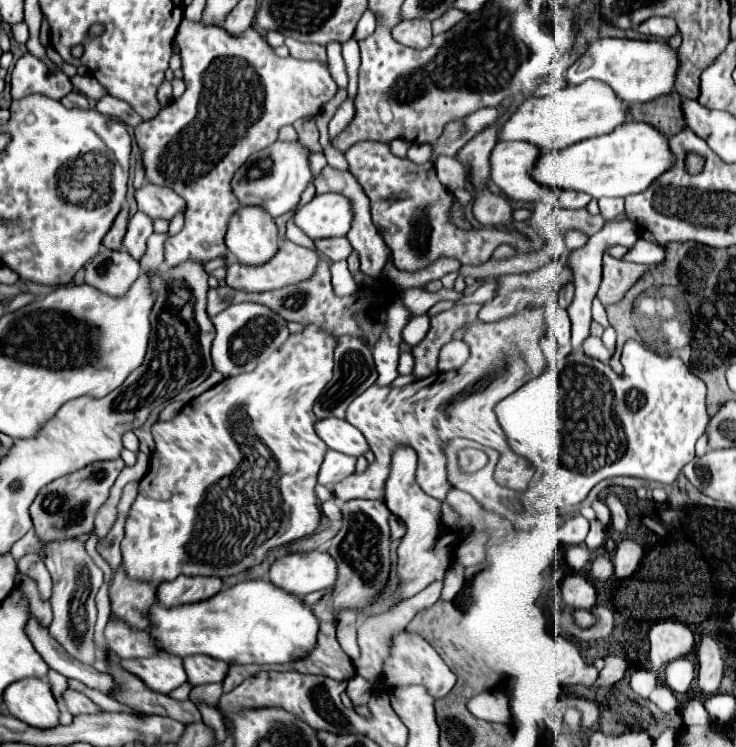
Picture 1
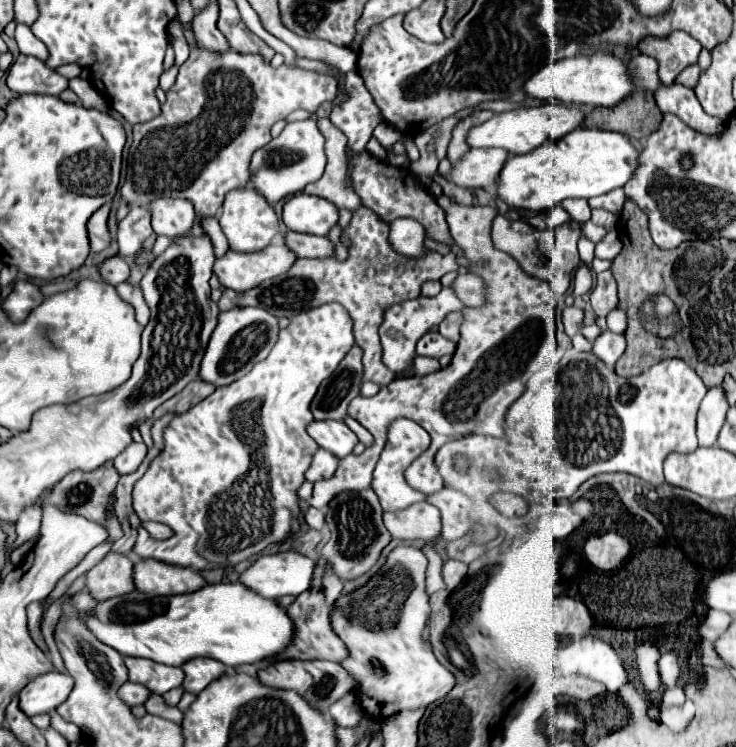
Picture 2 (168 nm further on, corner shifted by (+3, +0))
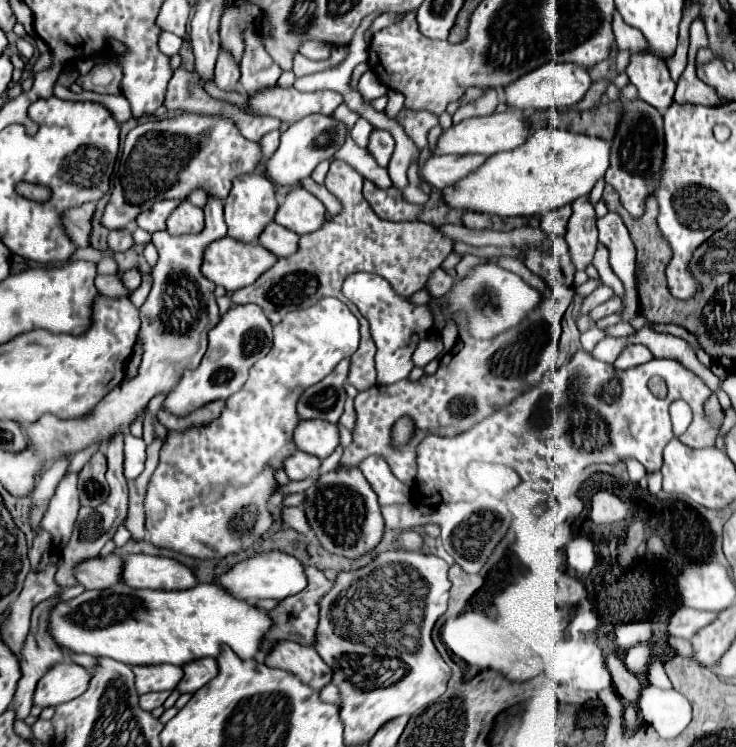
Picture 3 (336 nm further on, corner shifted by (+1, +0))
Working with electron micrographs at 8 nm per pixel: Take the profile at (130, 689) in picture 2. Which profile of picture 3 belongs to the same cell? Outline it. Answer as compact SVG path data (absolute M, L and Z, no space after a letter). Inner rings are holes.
M148 692L148 694L142 694L140 696L140 706L150 712L156 706L162 706L168 696L170 696L170 692Z

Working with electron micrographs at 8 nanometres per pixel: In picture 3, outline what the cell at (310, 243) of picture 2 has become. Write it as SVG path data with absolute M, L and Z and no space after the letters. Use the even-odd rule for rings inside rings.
M272 222L272 226L266 226L266 230L262 232L262 238L258 242L274 254L292 256L294 252L298 252L298 240L300 240L300 236L296 232L290 232L288 228L282 228L280 224Z

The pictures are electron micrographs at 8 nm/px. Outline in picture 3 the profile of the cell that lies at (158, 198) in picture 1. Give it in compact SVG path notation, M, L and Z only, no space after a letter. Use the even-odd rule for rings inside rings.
M188 200L180 202L180 206L170 214L166 222L166 230L170 234L194 234L204 228L204 212L190 204Z

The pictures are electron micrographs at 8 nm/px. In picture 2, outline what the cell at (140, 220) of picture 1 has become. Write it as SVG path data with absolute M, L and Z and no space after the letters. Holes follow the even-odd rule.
M132 208L128 216L118 224L120 254L134 254L142 248L142 242L154 232L150 224L148 208Z

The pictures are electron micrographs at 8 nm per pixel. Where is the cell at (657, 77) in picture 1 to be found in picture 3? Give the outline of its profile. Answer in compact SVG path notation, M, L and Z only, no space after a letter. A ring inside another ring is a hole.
M548 62L538 70L532 70L530 74L524 74L514 82L514 86L506 86L506 104L510 108L520 110L532 110L532 108L566 108L584 98L584 94L590 90L592 78L588 70L572 62Z

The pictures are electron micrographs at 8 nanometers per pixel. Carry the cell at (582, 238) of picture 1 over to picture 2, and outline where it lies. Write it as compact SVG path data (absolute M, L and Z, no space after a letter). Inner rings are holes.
M574 220L558 226L554 230L556 234L556 246L552 250L552 262L554 262L554 290L558 296L562 296L572 280L574 270L580 266L576 242L580 237L585 236L591 241L599 242L608 230L604 227L595 225L591 220L584 224L578 224Z

